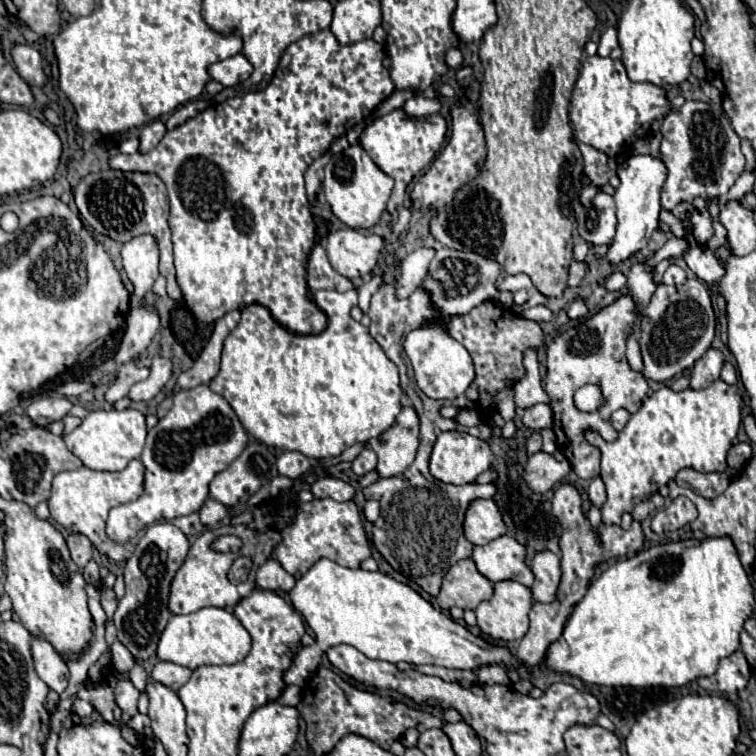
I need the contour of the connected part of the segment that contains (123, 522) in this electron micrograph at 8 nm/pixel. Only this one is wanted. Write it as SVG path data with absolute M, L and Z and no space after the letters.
M207 385L175 393L171 411L147 433L141 455L145 465L145 491L137 501L111 509L107 535L113 541L127 541L151 523L171 521L199 511L209 497L213 477L235 461L245 449L245 443L247 433L221 395L213 393Z

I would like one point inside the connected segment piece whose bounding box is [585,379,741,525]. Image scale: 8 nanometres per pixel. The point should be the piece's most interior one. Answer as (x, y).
(694, 428)

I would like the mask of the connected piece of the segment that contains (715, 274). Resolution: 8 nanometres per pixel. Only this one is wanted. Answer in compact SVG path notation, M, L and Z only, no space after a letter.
M687 247L683 253L687 267L705 283L715 283L723 275L723 267L717 263L715 255L703 247Z

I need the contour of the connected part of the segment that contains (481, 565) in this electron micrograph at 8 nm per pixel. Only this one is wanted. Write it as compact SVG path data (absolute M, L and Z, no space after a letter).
M503 535L487 545L475 547L471 557L479 573L483 573L489 581L495 583L499 579L513 579L531 587L535 579L525 563L525 553L525 547L517 539Z

